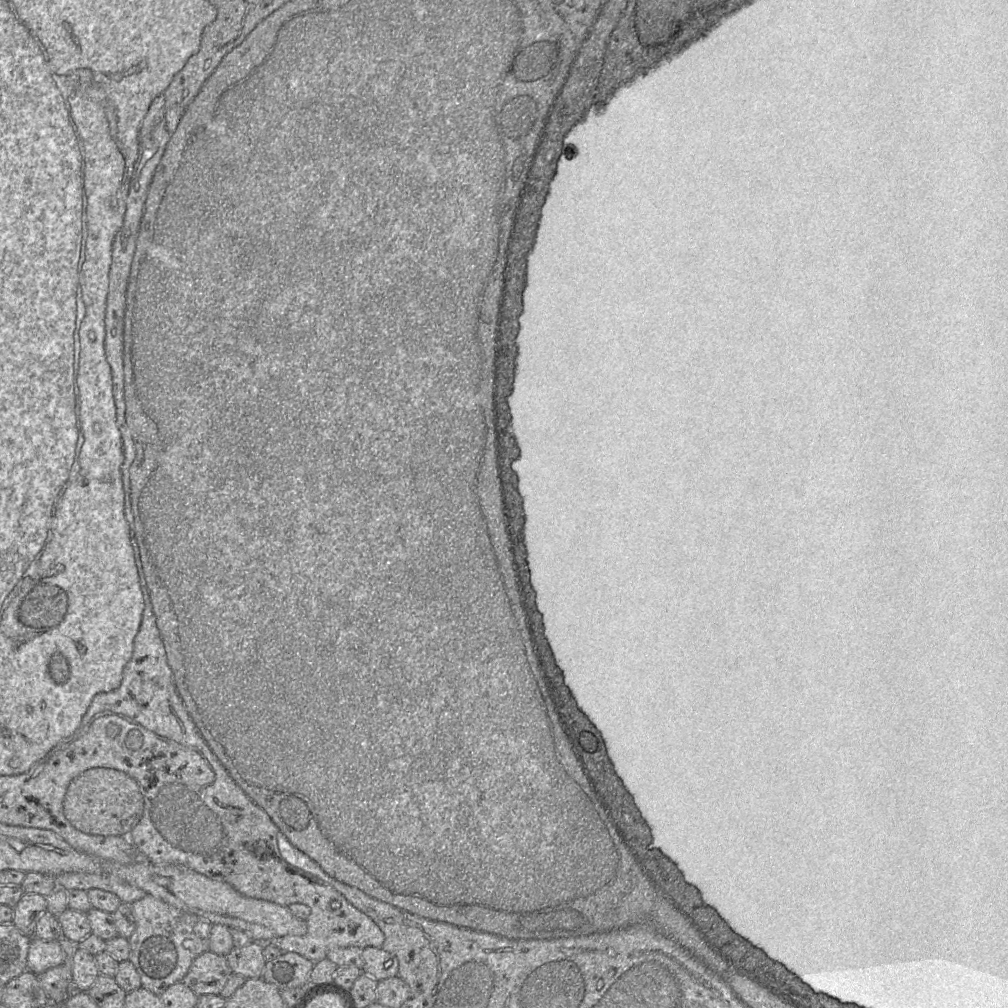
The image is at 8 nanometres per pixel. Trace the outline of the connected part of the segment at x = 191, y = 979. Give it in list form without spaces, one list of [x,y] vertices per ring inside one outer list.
[[[207,950],[194,959],[182,982],[198,996],[220,994],[231,973],[226,955]]]

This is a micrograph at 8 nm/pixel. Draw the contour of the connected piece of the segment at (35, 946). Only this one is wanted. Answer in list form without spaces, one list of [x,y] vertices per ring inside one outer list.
[[[63,934],[62,939],[54,940],[43,940],[37,937],[30,937],[30,944],[27,955],[27,970],[33,972],[35,975],[38,975],[51,967],[62,964],[64,959],[65,959],[65,939],[63,938]]]

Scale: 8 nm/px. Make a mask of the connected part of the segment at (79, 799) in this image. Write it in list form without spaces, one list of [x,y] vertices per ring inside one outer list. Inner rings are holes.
[[[104,767],[88,769],[68,785],[63,813],[77,830],[92,835],[128,837],[143,813],[143,796],[135,779],[127,773]]]

